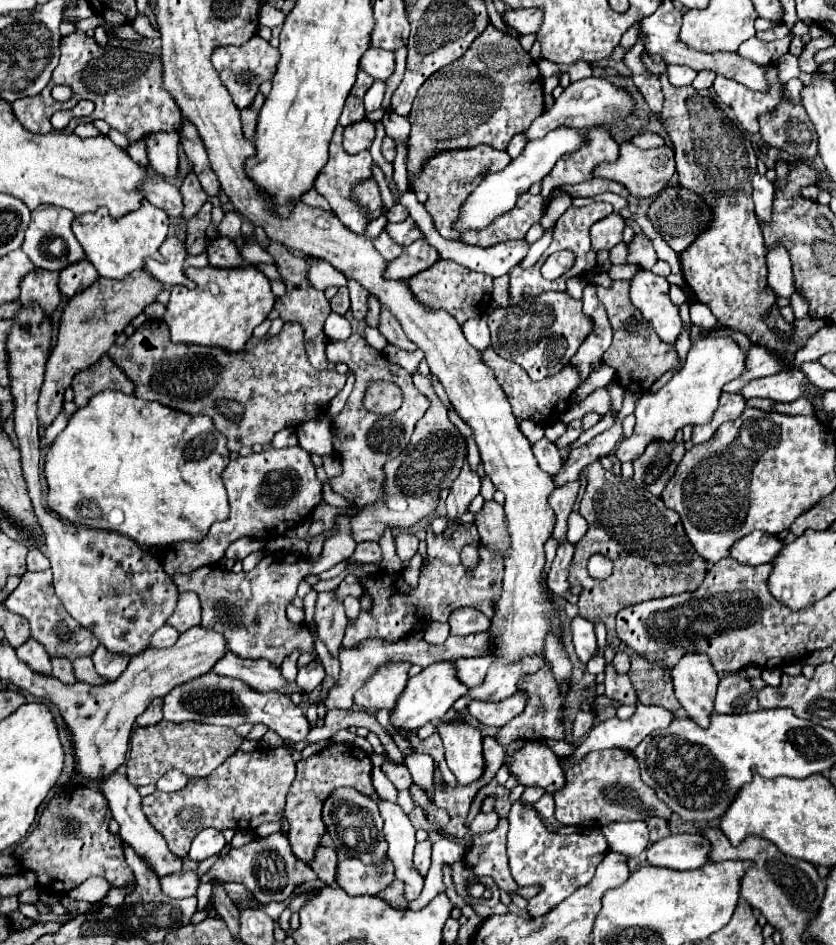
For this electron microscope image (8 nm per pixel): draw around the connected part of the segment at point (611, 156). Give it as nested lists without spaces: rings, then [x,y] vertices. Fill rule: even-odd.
[[[593,128],[587,132],[587,142],[571,154],[565,154],[542,181],[540,194],[544,198],[543,210],[546,209],[547,198],[555,186],[563,184],[577,184],[593,178],[593,168],[597,164],[617,160],[619,144],[609,136],[605,128]]]

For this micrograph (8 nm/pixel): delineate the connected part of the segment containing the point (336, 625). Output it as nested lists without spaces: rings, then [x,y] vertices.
[[[323,592],[317,598],[317,636],[327,646],[333,658],[337,658],[337,652],[341,648],[341,640],[345,636],[347,628],[347,616],[341,602],[333,598],[333,592]]]

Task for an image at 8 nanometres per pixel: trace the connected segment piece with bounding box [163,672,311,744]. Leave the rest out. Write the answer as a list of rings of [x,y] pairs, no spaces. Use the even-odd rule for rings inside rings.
[[[207,672],[187,684],[173,688],[165,696],[163,718],[171,720],[171,722],[195,720],[195,722],[203,722],[203,724],[217,724],[217,726],[229,726],[229,728],[237,728],[237,726],[249,724],[249,722],[265,724],[269,730],[277,732],[281,738],[289,740],[293,744],[305,742],[309,728],[311,728],[305,714],[301,712],[301,708],[295,706],[289,700],[289,696],[275,694],[275,692],[261,694],[237,678],[217,676],[215,672]]]

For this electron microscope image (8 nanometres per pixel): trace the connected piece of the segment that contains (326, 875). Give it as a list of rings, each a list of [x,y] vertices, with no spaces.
[[[317,848],[315,852],[315,860],[311,862],[311,868],[315,870],[315,874],[319,876],[319,880],[327,886],[335,886],[335,876],[337,876],[337,864],[339,858],[335,854],[335,850],[331,848]]]

